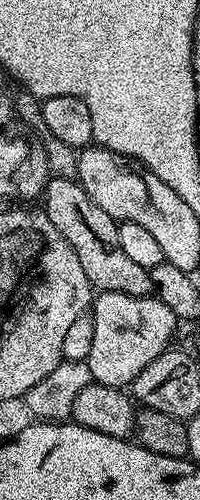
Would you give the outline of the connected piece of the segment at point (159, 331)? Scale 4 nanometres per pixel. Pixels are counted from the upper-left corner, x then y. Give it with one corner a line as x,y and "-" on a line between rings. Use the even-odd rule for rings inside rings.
100,292
94,298
89,316
93,319
93,347
89,351
86,363
92,373
92,382
114,389
130,386
141,371
152,363
153,359
157,359
159,355
169,349
172,344
170,343
171,336
174,338
177,333
177,319
173,315
173,311
169,311
169,307
165,307
165,303
161,303
158,296
155,295
138,297
124,293

